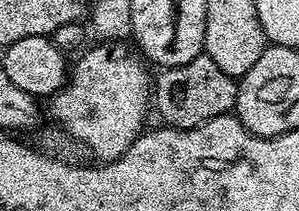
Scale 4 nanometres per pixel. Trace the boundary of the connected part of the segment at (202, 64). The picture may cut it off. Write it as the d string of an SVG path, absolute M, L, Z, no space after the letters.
M201 55L197 59L189 59L189 63L181 63L172 69L163 69L160 77L156 76L153 81L153 109L163 116L162 124L173 129L192 129L209 119L226 117L235 108L235 100L239 94L236 78L225 75L213 59Z

